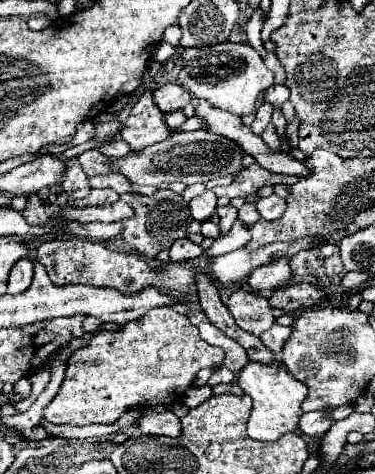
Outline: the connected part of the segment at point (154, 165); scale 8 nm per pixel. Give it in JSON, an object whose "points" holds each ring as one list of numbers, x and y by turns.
{"points":[[185,131,185,133,173,133,165,141,155,143,151,147,145,147,141,151,131,151,123,159,109,159,115,173,125,175,131,183,137,185,153,185,159,187,163,183,187,183,191,185,191,175,201,177,225,177,229,173,237,173,241,169,243,151,229,143,229,139,221,139,219,135,209,135,207,131]]}

